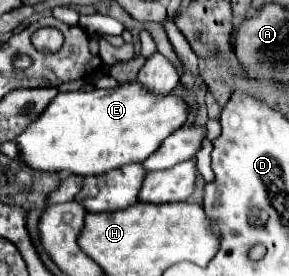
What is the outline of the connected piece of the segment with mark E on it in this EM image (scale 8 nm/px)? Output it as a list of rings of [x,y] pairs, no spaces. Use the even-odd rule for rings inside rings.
[[[140,83],[116,89],[58,93],[50,105],[16,139],[18,159],[34,171],[102,175],[130,163],[142,163],[156,147],[186,121],[188,107],[174,95],[152,95]]]

